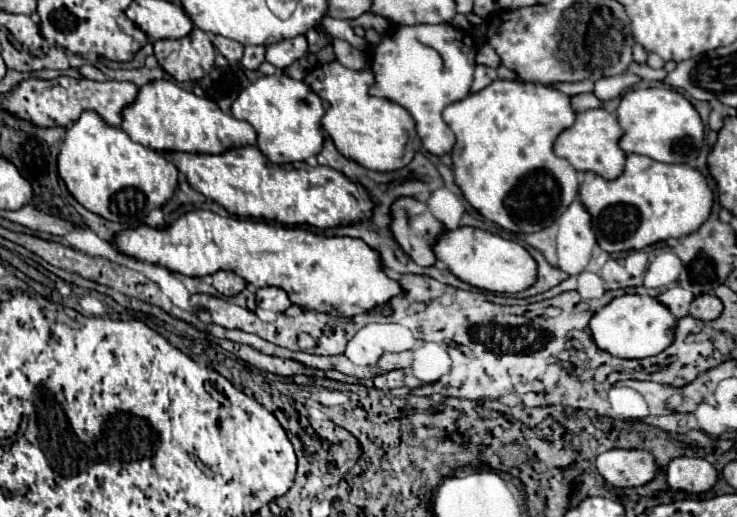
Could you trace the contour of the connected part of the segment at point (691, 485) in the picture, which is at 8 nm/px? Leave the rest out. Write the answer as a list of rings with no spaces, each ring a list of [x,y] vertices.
[[[673,458],[665,474],[673,490],[685,492],[707,492],[717,482],[717,470],[703,458]]]

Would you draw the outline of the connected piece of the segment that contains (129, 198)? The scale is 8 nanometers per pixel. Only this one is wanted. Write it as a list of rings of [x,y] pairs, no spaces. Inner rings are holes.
[[[83,112],[77,122],[67,126],[65,140],[57,156],[57,168],[67,190],[81,206],[85,206],[93,214],[99,214],[105,220],[119,222],[131,228],[141,226],[151,210],[161,208],[171,200],[177,188],[177,174],[179,174],[173,162],[165,160],[155,150],[133,142],[121,128],[105,124],[97,112]]]

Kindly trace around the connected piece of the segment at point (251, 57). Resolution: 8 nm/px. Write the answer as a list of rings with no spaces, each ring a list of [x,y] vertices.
[[[245,46],[245,54],[241,64],[249,70],[257,70],[259,64],[265,60],[265,46]]]

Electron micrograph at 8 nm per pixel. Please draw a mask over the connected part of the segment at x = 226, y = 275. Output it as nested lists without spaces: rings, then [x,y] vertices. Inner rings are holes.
[[[219,270],[213,274],[213,286],[223,296],[237,296],[245,288],[245,280],[229,270]]]

